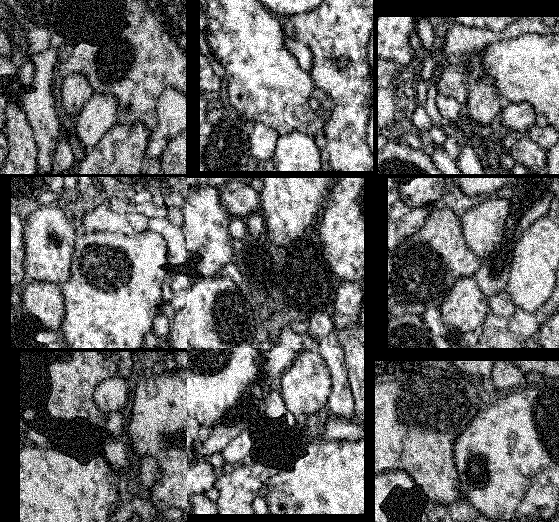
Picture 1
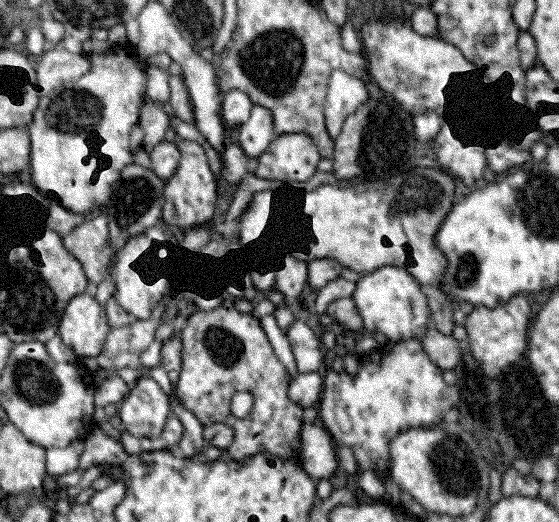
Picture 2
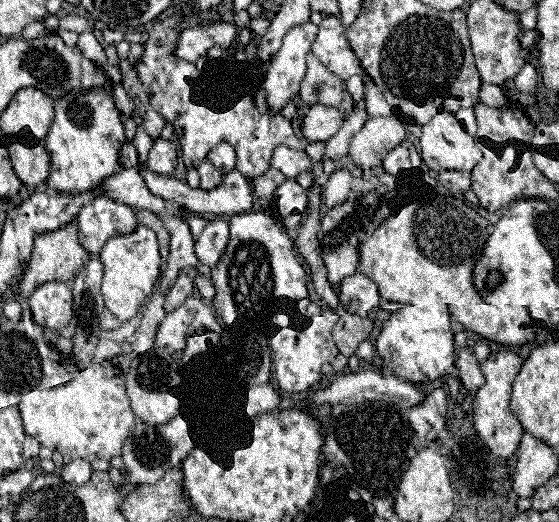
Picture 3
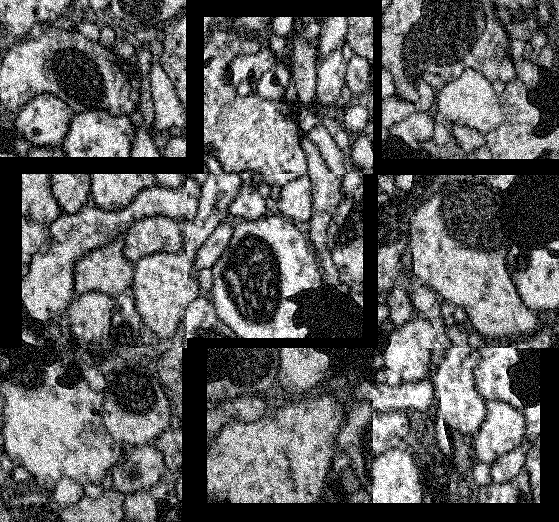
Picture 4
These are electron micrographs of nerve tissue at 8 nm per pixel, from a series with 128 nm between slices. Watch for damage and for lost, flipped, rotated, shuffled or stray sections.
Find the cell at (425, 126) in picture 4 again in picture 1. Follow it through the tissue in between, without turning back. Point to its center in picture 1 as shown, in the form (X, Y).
(263, 141)

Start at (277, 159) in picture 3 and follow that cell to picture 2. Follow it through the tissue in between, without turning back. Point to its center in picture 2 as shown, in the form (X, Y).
(346, 94)

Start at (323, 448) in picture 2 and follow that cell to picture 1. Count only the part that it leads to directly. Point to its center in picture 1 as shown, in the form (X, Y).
(117, 453)

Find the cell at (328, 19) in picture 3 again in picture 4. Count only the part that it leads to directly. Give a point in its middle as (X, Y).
(359, 75)

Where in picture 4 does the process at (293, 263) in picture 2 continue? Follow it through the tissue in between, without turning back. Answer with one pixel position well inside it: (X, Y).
(296, 198)

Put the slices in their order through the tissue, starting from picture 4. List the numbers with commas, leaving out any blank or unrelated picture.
4, 3, 1, 2

